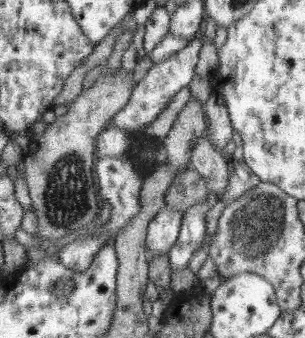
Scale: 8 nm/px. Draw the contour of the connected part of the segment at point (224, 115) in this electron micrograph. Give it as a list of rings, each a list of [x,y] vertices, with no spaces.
[[[220,88],[212,92],[205,105],[208,119],[207,135],[220,153],[224,154],[222,149],[230,143],[235,126]]]

